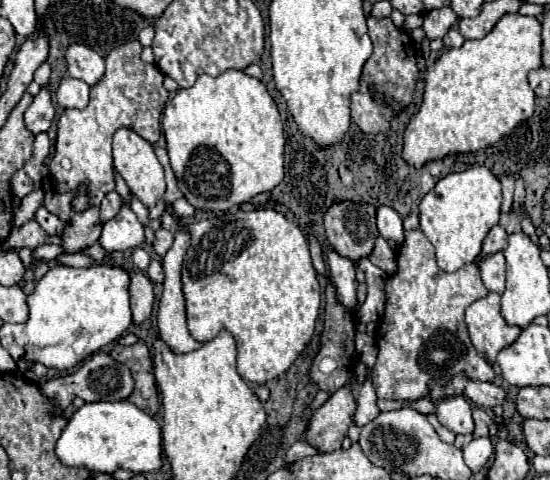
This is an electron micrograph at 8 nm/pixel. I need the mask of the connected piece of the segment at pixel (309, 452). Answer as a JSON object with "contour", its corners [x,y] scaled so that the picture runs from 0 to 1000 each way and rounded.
{"contour":[[[538,921],[538,925],[524,938],[524,946],[520,946],[520,963],[538,963],[538,958],[545,958],[545,954],[553,954],[553,950],[571,950],[571,946],[578,946],[575,933],[560,929],[556,921]]]}

